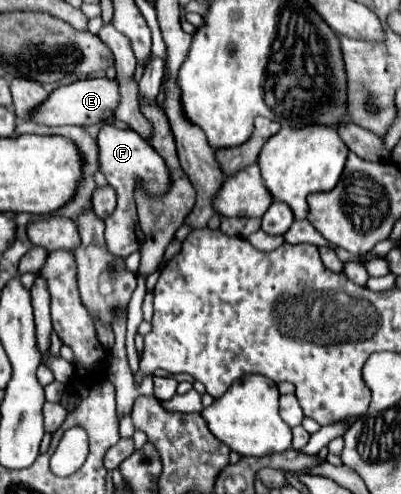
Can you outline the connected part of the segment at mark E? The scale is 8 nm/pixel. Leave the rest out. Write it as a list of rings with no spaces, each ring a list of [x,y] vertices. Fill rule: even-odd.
[[[85,78],[77,80],[73,84],[65,84],[55,88],[47,100],[43,100],[33,112],[31,120],[37,124],[47,124],[47,126],[65,126],[65,124],[75,124],[75,126],[93,126],[103,120],[109,120],[113,116],[113,110],[119,102],[119,92],[117,92],[117,82],[107,80],[107,78]]]

